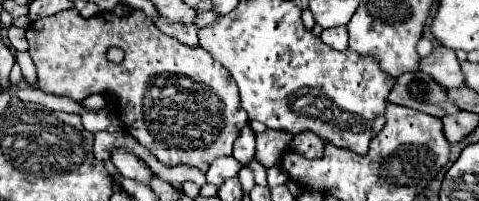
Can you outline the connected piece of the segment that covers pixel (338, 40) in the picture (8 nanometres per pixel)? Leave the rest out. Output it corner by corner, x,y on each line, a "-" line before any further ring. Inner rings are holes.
346,27
324,29
322,35
320,35
320,39
322,39
326,45
330,45
330,47
334,47
334,49
338,49
338,51
348,49
348,33
346,33

